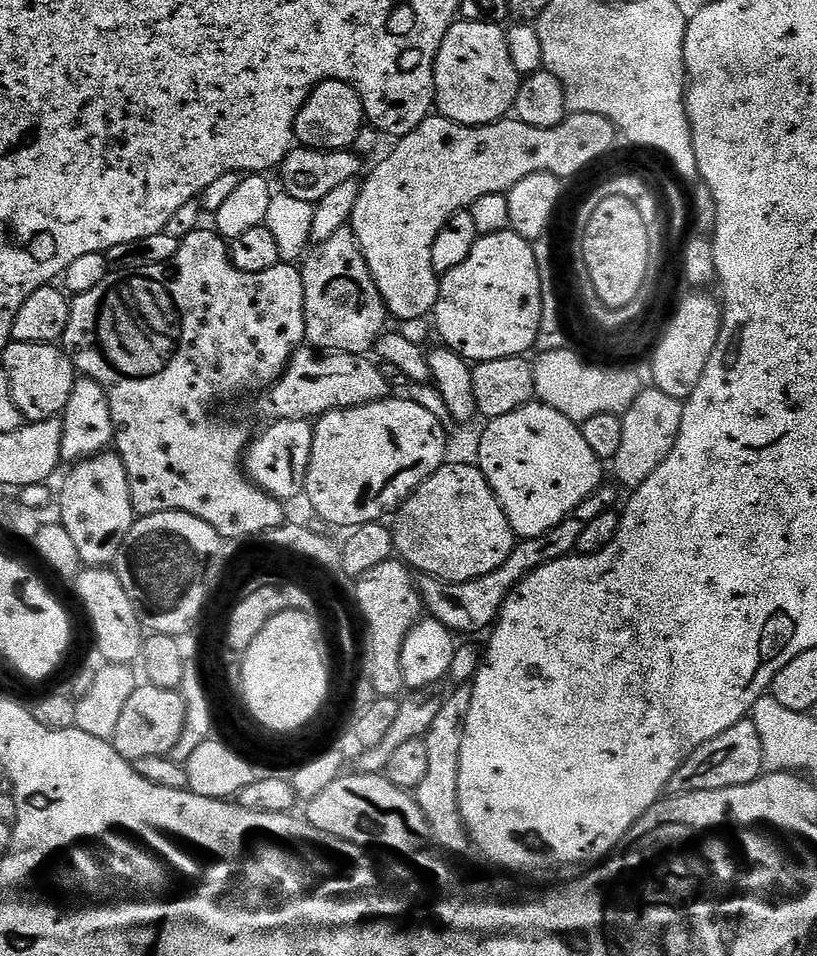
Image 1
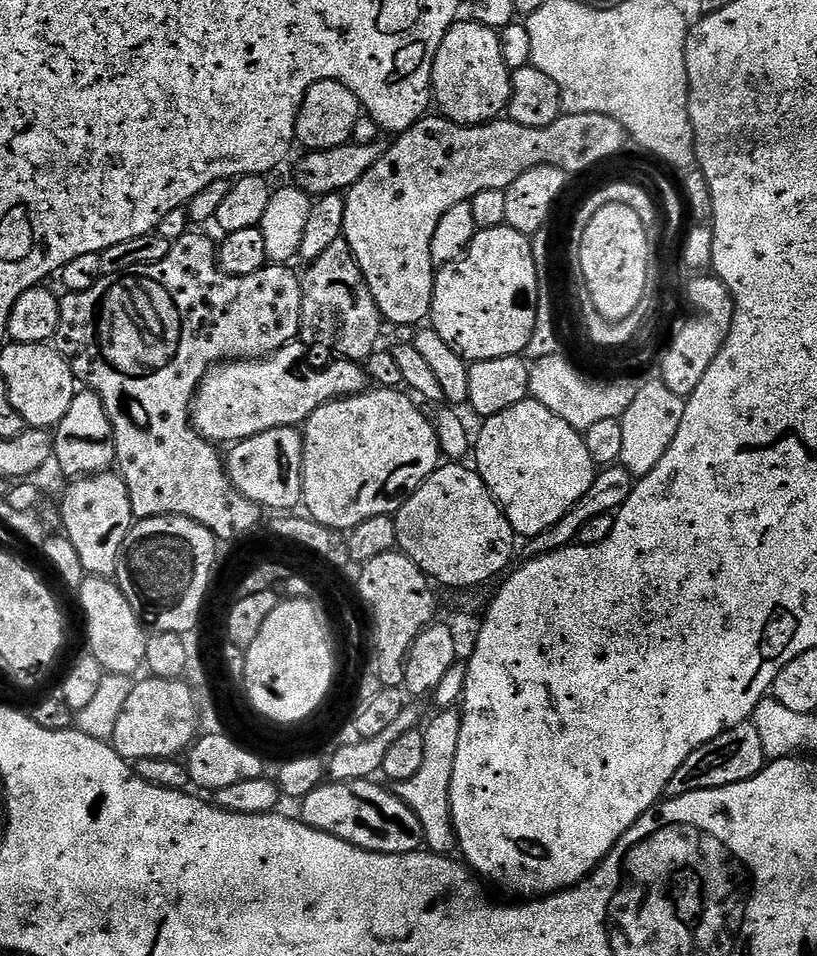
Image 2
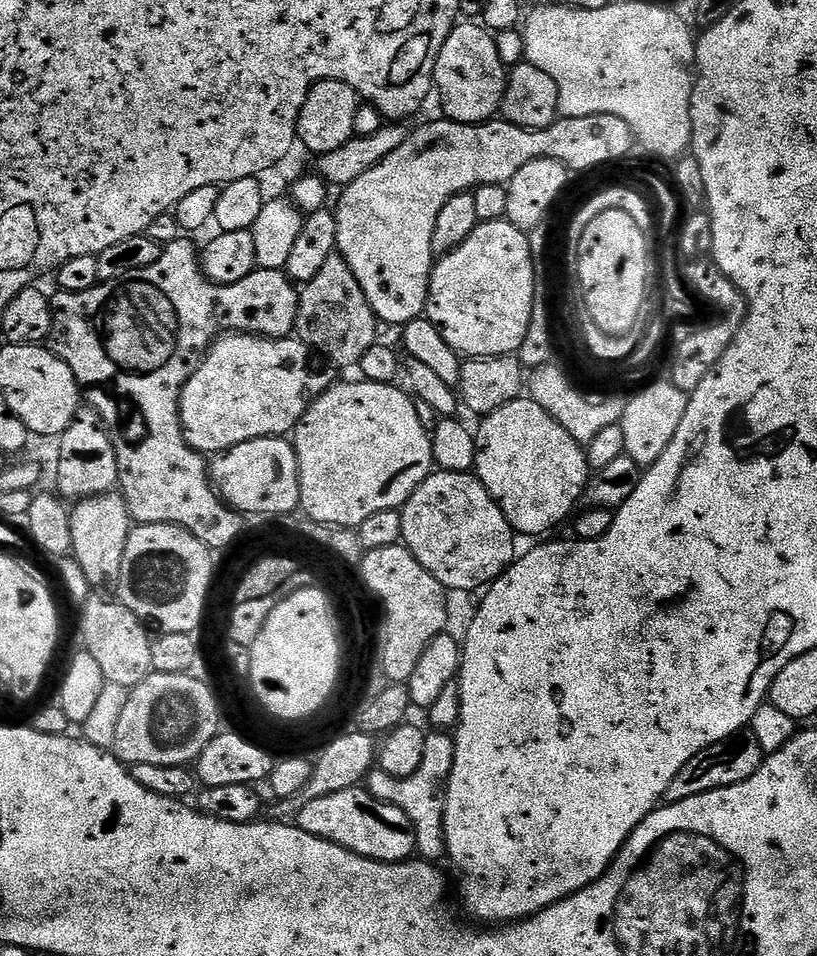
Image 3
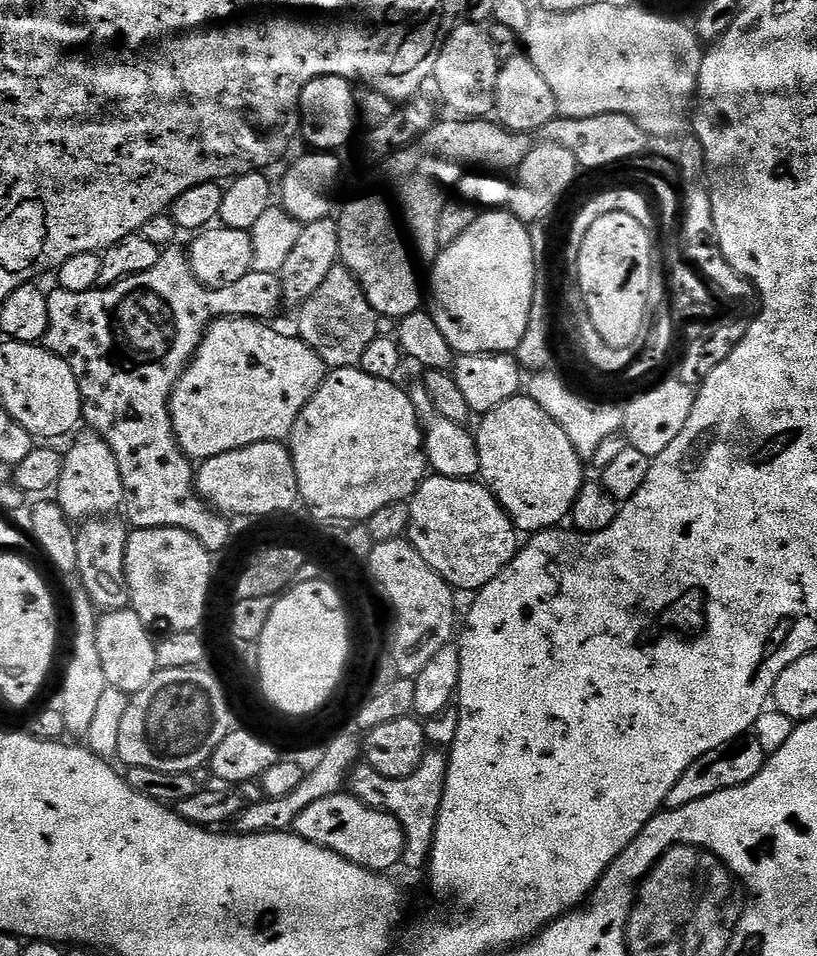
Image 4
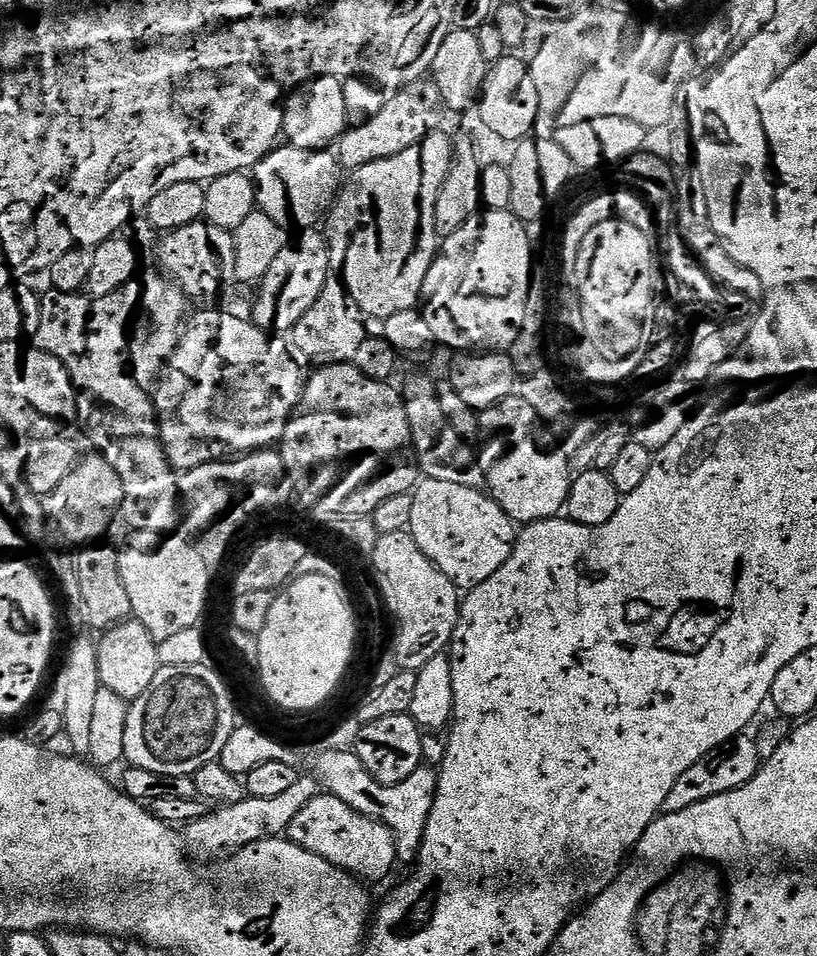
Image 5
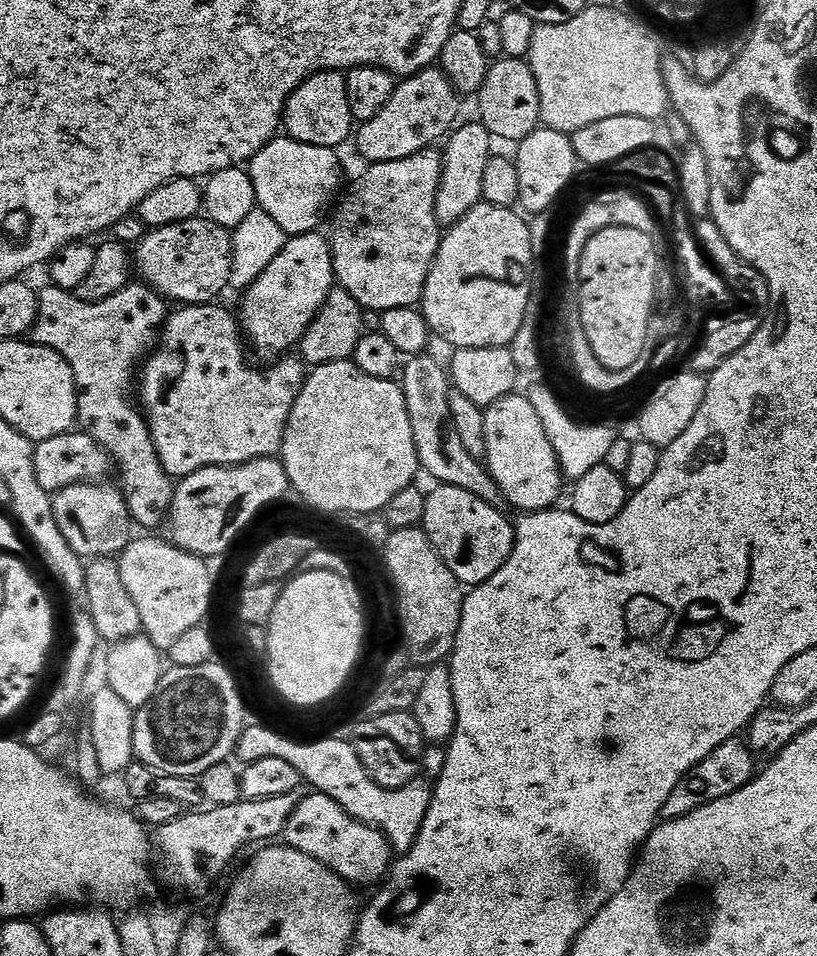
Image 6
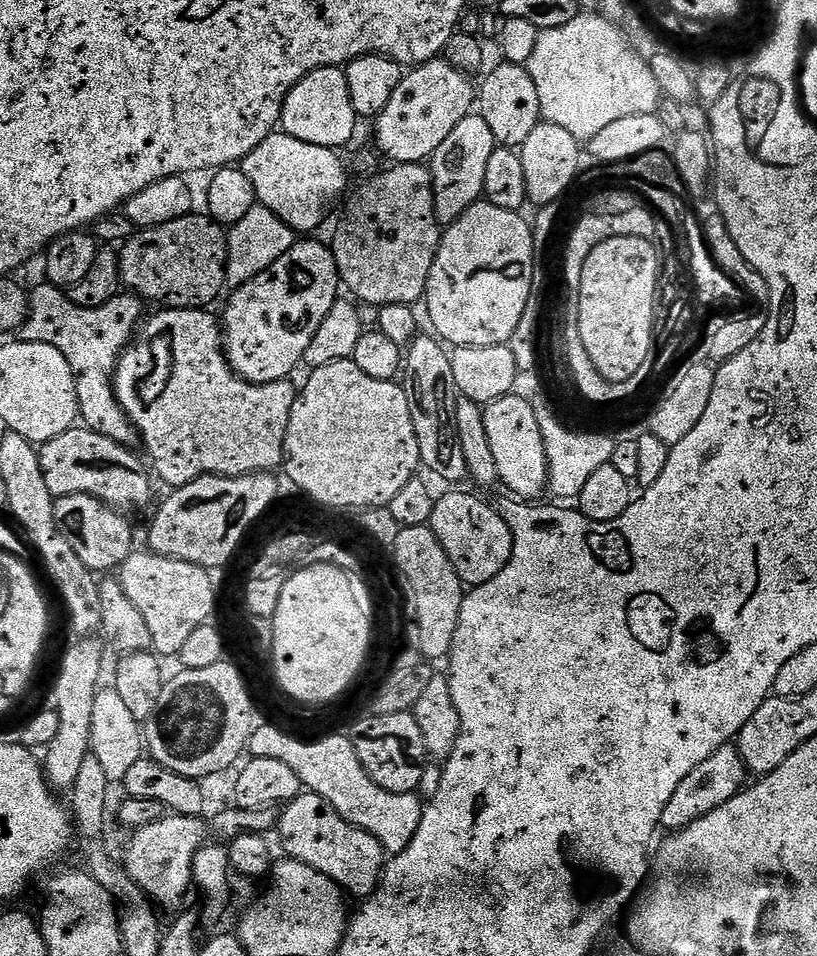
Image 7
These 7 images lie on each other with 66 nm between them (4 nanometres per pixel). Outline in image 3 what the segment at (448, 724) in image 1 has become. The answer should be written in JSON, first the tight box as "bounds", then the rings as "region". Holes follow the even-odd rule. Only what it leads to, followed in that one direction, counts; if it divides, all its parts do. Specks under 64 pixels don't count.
{"bounds":[366,734,456,862],"region":[[[448,734],[426,735],[426,750],[422,754],[422,766],[410,774],[405,780],[391,778],[369,779],[366,787],[374,798],[386,802],[390,806],[398,806],[406,818],[412,823],[412,833],[416,839],[415,855],[429,862],[440,862],[445,859],[448,843],[444,837],[444,815],[446,814],[446,794],[448,779],[454,770],[454,750],[456,741]]]}

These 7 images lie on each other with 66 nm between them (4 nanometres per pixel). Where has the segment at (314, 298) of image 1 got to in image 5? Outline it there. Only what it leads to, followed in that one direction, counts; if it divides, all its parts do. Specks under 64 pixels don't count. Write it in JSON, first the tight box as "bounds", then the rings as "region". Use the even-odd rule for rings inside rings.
{"bounds":[290,278,368,365],"region":[[[330,278],[326,286],[322,286],[322,294],[318,294],[314,306],[310,306],[310,310],[306,310],[306,314],[302,314],[300,321],[292,327],[290,339],[313,365],[350,364],[368,337],[364,320],[363,310],[357,306],[354,298],[350,298],[343,279]]]}

